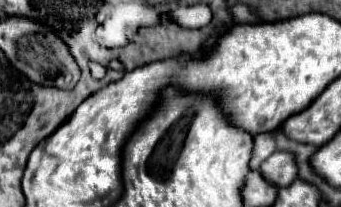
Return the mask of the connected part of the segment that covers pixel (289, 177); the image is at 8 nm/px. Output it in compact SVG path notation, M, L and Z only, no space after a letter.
M275 151L267 161L261 163L259 173L263 175L263 179L267 179L271 185L283 189L287 185L291 185L295 181L297 175L297 167L293 161L291 153L281 153Z

